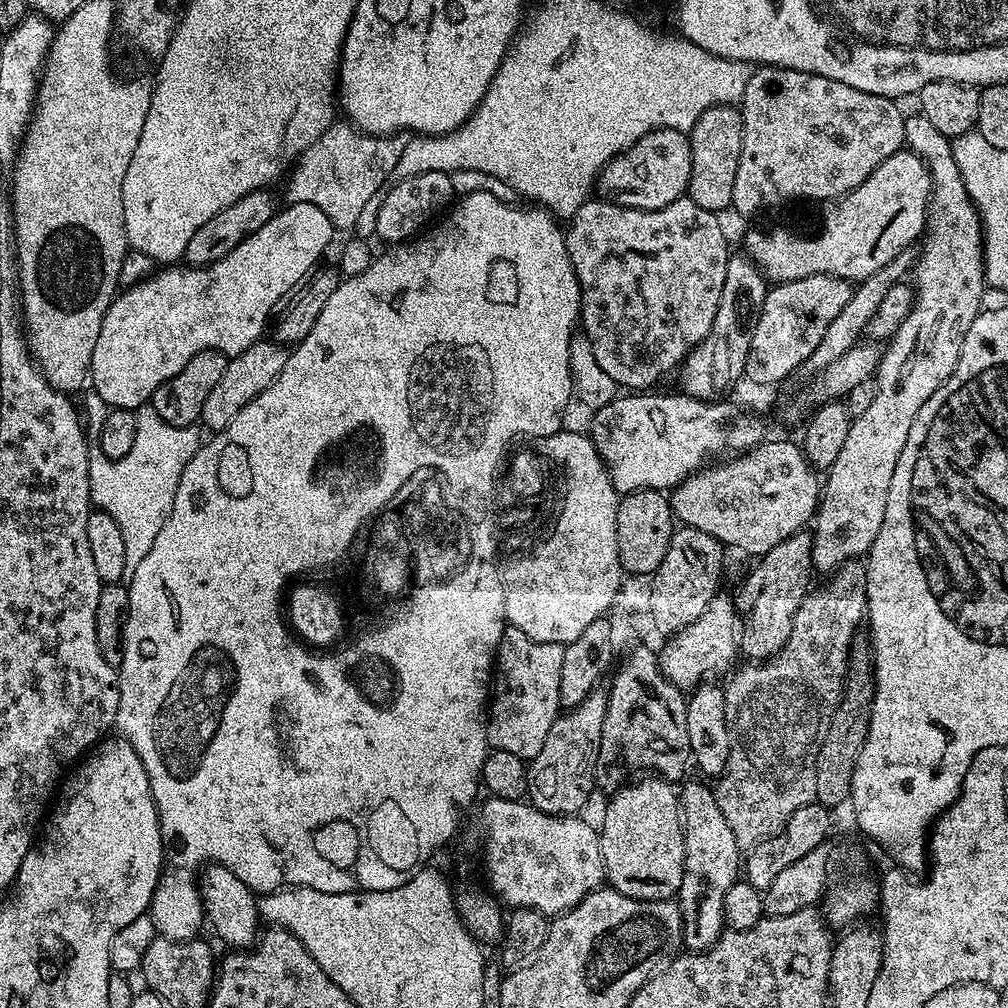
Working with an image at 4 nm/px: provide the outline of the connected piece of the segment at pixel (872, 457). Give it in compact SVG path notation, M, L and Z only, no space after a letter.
M908 114L904 117L904 143L907 151L922 158L932 179L926 231L914 265L916 280L914 279L912 309L883 349L874 377L874 395L870 406L866 406L866 414L853 419L850 434L846 434L846 443L842 445L838 459L834 466L826 470L820 503L814 517L816 532L811 533L812 567L817 573L831 574L846 561L863 557L872 548L874 538L882 526L882 518L886 514L890 478L894 478L894 466L898 466L902 446L906 446L906 438L910 438L910 426L914 426L914 418L918 410L922 410L930 394L934 394L934 390L938 390L952 377L952 372L960 361L962 346L966 342L966 330L970 330L974 318L982 311L983 304L980 303L984 300L984 292L986 293L984 226L980 223L978 210L962 182L962 174L952 153L949 137L934 130L933 124L924 116Z

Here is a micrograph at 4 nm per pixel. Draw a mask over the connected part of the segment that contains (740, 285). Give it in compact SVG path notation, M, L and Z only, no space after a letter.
M729 255L726 266L726 282L722 298L718 302L718 314L714 314L714 326L706 339L688 353L684 363L678 369L683 395L695 400L716 402L728 388L731 380L744 376L746 358L750 354L750 342L758 326L760 307L766 302L770 284L750 263L747 255Z

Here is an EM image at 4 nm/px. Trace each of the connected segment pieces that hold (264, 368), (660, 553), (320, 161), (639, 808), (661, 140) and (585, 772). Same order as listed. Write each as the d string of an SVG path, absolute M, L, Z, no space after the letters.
M261 338L251 344L245 352L231 357L226 370L222 370L222 378L218 378L214 390L210 390L210 395L206 398L206 406L202 406L200 420L209 428L209 433L220 432L231 422L234 414L238 414L242 406L246 406L256 396L260 396L262 390L266 390L266 386L274 383L287 360L288 352L285 345L272 338Z
M643 488L641 492L629 492L619 497L616 505L616 529L618 530L618 558L625 573L651 577L666 558L666 546L674 531L674 515L669 497L655 488Z
M333 122L318 139L313 140L300 159L295 161L287 177L287 203L318 206L336 230L352 228L363 218L368 203L370 208L385 187L384 179L395 173L406 143L405 137L400 134L370 136L351 123L343 123Z
M655 774L641 777L611 793L612 801L604 812L604 821L598 824L604 874L611 887L630 898L671 900L680 891L684 873L684 821L680 815L680 797L669 781Z
M659 128L646 134L627 152L616 156L602 171L594 188L603 199L638 210L658 210L681 199L690 182L690 139L685 133Z
M593 694L577 708L557 716L550 726L550 734L546 734L542 750L530 762L527 799L539 812L551 816L571 816L579 813L579 808L591 798L607 705L607 695Z

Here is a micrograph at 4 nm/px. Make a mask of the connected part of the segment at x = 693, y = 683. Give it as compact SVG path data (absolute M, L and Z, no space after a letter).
M717 595L702 618L695 620L690 626L676 633L667 641L664 649L659 649L660 669L662 674L681 690L695 690L709 678L716 678L719 672L724 672L738 657L738 613L735 603Z

